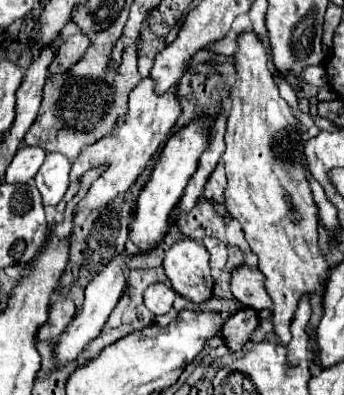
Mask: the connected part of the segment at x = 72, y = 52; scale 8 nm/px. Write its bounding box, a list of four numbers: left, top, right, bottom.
[49,34,91,72]

